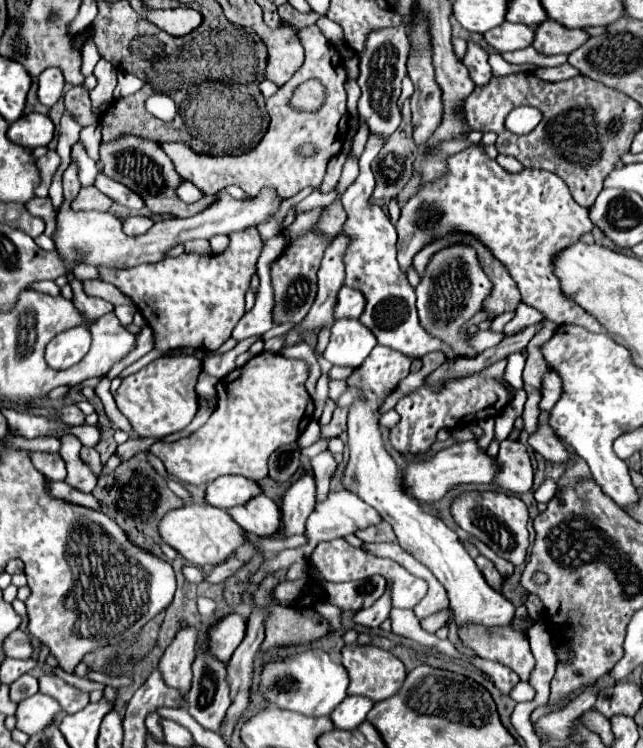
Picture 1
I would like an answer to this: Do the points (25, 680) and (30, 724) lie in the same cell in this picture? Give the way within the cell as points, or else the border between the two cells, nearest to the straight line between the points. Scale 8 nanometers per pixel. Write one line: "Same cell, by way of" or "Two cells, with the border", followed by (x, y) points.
Two cells, with the border (16, 703), (19, 703), (21, 700), (24, 700), (25, 698), (28, 698), (29, 696), (32, 696), (33, 694), (36, 694), (39, 691)

